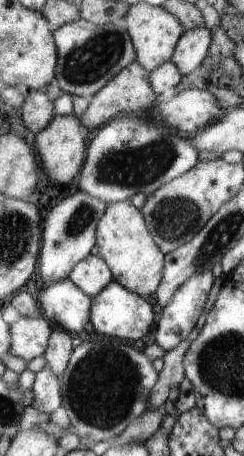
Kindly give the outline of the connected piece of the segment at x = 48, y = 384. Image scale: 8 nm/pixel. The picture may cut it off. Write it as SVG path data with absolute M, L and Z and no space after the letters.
M44 367L35 379L35 402L32 402L32 408L50 416L62 403L60 387L60 377L51 368Z

